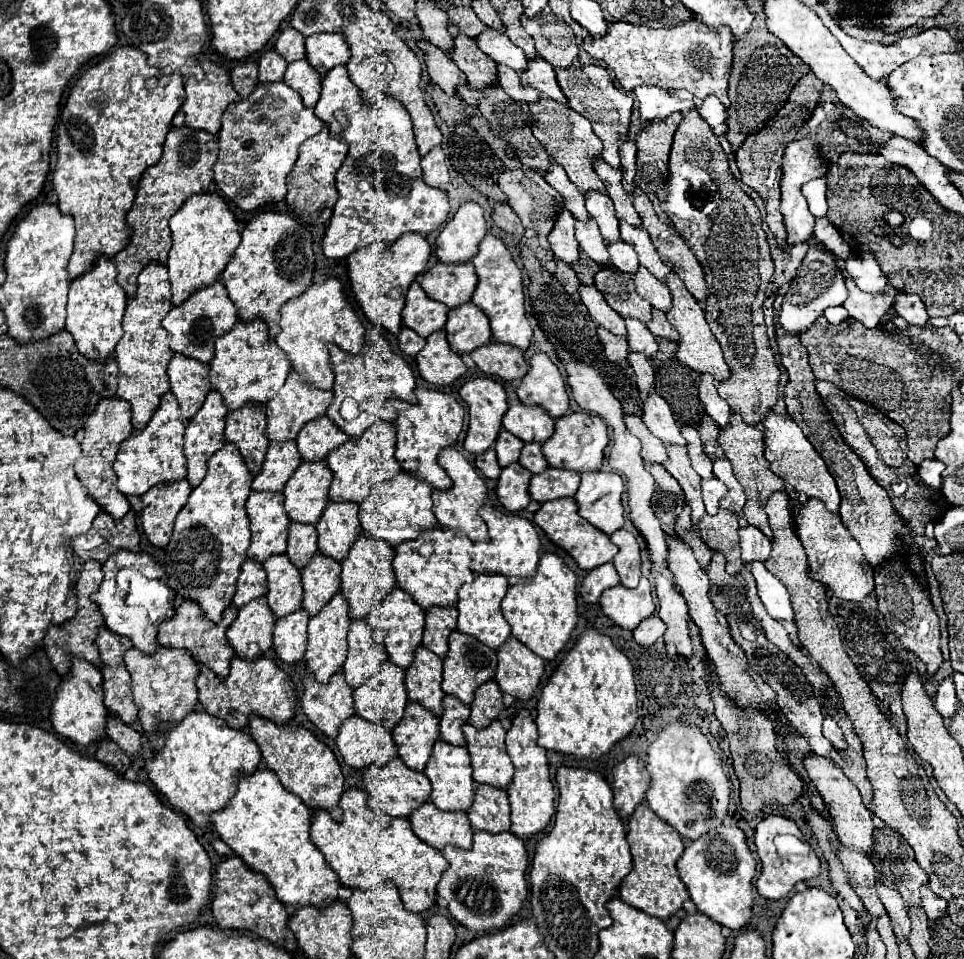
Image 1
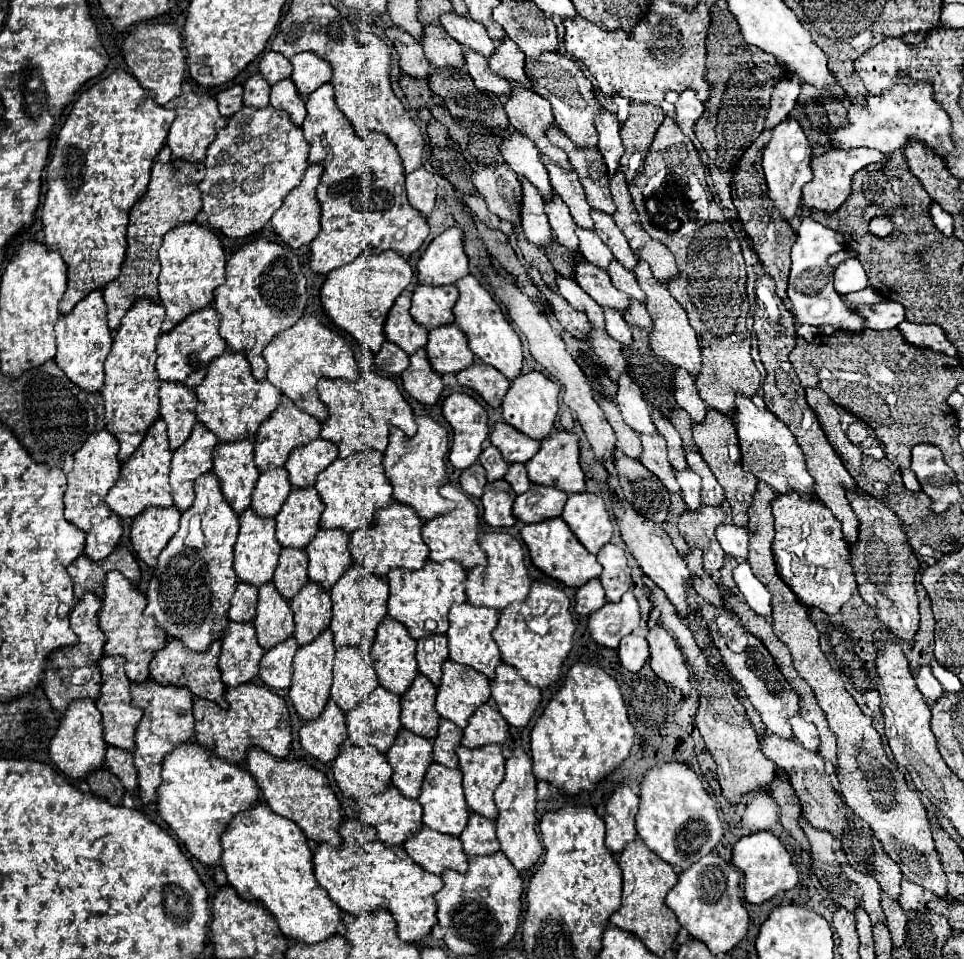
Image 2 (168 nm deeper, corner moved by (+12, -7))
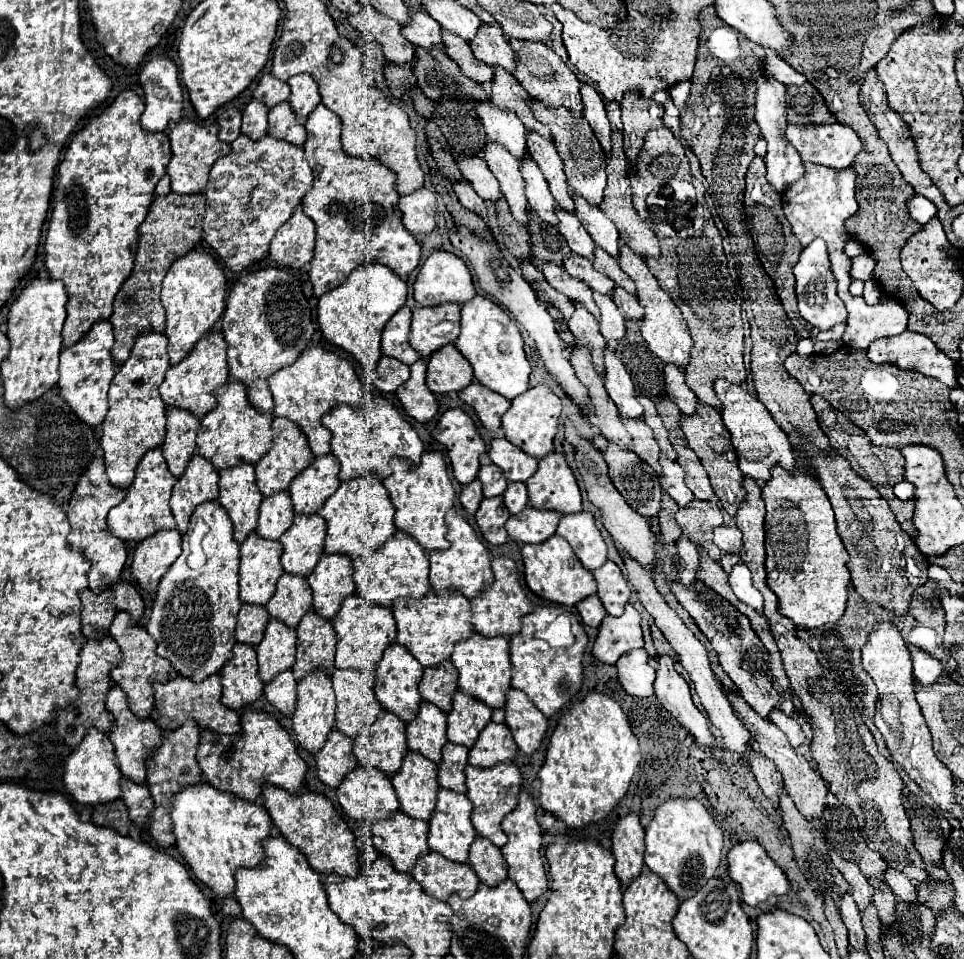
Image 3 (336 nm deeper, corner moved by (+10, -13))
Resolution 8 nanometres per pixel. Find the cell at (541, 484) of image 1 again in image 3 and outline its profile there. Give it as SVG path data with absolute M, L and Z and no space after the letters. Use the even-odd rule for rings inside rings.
M528 505L518 515L512 515L506 521L506 531L514 541L542 543L544 539L556 533L560 517L562 515L558 511L546 511L546 509L536 509Z

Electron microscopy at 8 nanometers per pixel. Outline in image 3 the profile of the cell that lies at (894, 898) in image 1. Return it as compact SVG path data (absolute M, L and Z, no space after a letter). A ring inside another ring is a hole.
M832 851L832 863L840 869L840 873L846 877L846 881L852 885L852 897L858 905L860 911L864 911L870 903L872 903L872 895L874 895L874 889L870 887L868 879L860 873L860 869L856 867L856 863L850 863L850 861L844 861L838 853Z

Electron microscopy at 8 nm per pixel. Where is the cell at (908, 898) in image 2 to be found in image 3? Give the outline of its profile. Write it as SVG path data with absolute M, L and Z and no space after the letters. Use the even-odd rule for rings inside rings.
M890 869L890 871L886 871L886 879L884 881L890 885L890 889L894 891L894 895L896 895L898 901L916 903L916 897L918 897L916 885L906 875L902 875L900 871Z

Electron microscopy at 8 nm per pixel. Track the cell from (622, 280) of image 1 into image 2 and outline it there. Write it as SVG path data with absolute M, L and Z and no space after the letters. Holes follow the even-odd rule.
M582 261L574 269L576 283L602 307L614 307L620 313L624 313L630 305L630 299L626 293L618 291L608 273L604 269L598 269L596 265L590 265L588 261Z

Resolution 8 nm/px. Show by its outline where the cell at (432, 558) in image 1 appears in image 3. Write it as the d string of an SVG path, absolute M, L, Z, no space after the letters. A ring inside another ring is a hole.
M444 589L444 591L428 591L424 597L414 599L414 597L400 597L396 599L392 607L396 627L398 627L398 637L396 641L420 661L422 667L434 667L446 661L452 655L452 647L472 635L472 623L470 623L470 601L456 589Z

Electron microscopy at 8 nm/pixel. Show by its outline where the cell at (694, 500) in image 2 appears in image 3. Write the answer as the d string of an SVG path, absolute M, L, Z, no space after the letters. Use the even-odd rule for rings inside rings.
M664 455L660 457L660 465L662 465L662 481L660 481L662 489L678 503L678 507L686 507L694 499L694 495L686 487L684 469L676 461L666 459Z

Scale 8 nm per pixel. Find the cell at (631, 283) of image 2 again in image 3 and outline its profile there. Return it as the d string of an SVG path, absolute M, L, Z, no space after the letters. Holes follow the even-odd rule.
M596 247L596 255L594 255L594 267L596 271L604 273L606 277L610 277L618 287L626 289L628 293L636 295L636 287L634 287L634 281L620 269L618 261L612 259L606 251L600 251L600 247Z

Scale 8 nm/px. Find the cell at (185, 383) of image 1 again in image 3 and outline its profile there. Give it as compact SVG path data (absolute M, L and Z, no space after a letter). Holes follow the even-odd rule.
M168 407L166 421L168 423L162 453L172 475L180 477L184 473L188 457L192 457L196 451L196 431L200 427L200 419L196 419L192 411Z

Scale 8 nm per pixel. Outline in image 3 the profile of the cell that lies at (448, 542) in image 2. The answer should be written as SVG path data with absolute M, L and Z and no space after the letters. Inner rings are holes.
M450 509L446 513L446 523L448 523L448 535L446 539L450 541L450 547L444 551L430 551L430 585L434 591L442 589L458 589L462 591L468 599L476 595L484 583L492 581L492 569L490 569L490 553L486 545L478 539L474 527L456 511Z

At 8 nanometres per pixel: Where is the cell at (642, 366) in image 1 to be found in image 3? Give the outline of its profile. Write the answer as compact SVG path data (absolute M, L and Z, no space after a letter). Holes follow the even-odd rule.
M576 303L576 311L574 315L568 319L568 327L574 333L576 341L584 347L588 347L594 365L604 371L604 351L608 347L606 339L600 333L600 323L594 315L590 315L584 307L580 307L580 303Z

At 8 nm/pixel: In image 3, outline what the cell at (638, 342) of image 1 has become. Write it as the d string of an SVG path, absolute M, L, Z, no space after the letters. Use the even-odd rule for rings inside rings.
M594 293L594 301L600 309L600 333L608 339L608 341L620 341L626 335L626 327L624 327L624 317L620 315L616 303L612 301L610 295L600 295Z

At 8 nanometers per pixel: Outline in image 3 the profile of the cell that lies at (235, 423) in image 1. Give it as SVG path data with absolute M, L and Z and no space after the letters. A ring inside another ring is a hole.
M240 463L238 467L220 469L220 495L218 503L228 511L234 523L234 539L240 543L248 533L256 529L258 507L262 493L256 487L252 463Z

